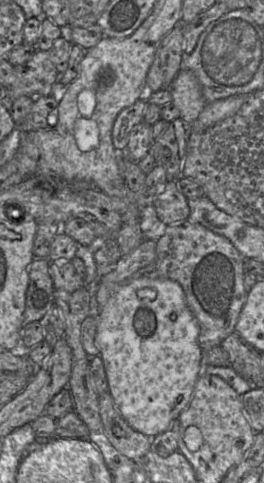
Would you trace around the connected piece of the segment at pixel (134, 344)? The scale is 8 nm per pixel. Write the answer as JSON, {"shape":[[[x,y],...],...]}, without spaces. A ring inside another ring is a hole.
{"shape":[[[106,246],[94,254],[94,260],[99,283],[93,288],[90,316],[96,316],[95,340],[103,361],[108,392],[128,425],[154,438],[165,432],[170,423],[186,408],[195,384],[203,372],[198,322],[188,308],[185,293],[177,281],[143,276],[124,284],[101,283],[101,277],[109,273],[114,266],[110,265],[110,253]]]}

